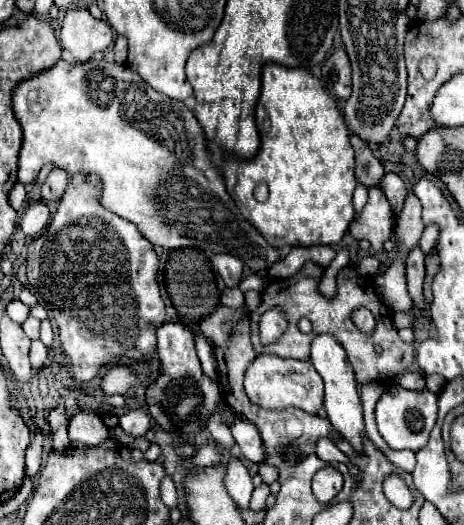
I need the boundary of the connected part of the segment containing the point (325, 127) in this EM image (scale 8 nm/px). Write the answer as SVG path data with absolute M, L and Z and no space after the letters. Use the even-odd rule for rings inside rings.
M272 63L262 71L262 93L256 105L256 125L262 139L258 155L248 161L234 157L224 161L226 189L232 199L236 199L236 207L240 207L244 219L248 219L248 223L252 221L264 239L276 249L338 245L354 219L352 191L356 187L356 177L352 171L354 149L350 145L350 133L336 99L326 93L312 73L304 69L286 69ZM258 183L266 183L270 191L270 197L264 203L256 201L252 195Z

